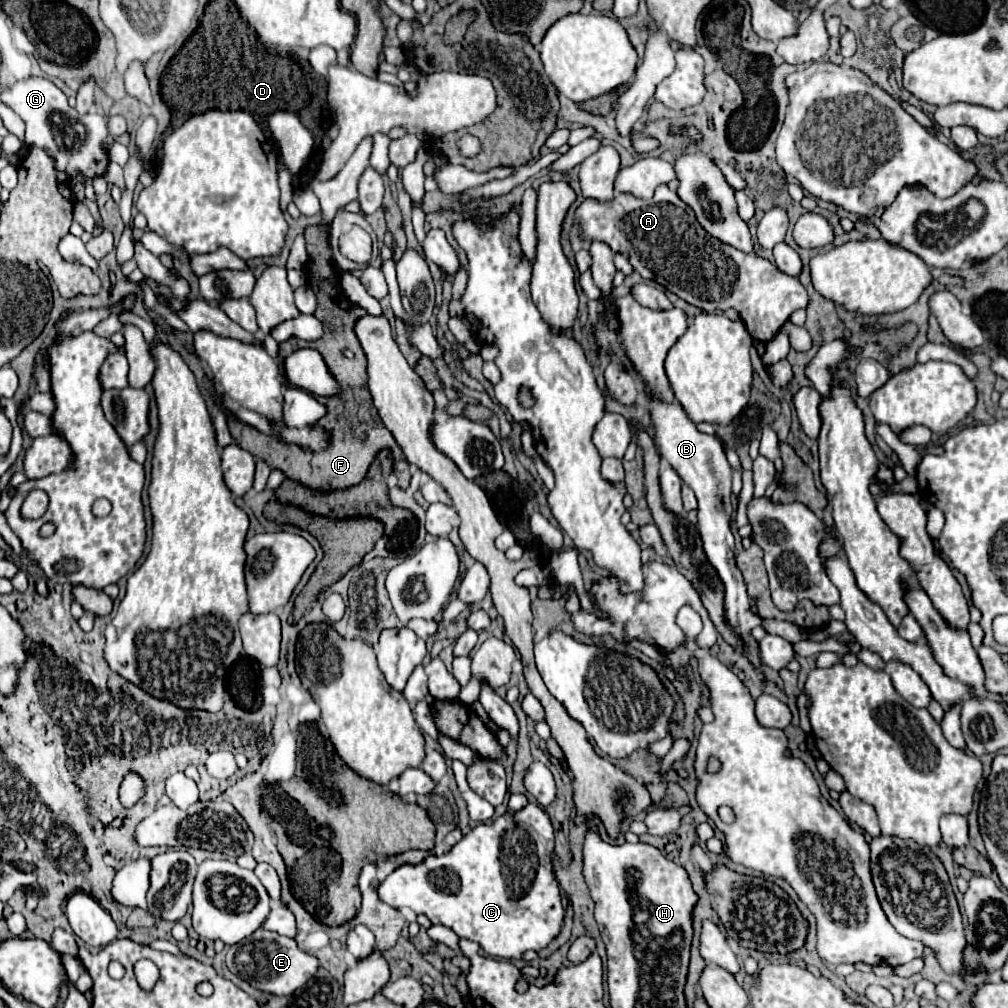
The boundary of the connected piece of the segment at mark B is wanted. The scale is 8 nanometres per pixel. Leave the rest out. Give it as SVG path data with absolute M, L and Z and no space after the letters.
M652 399L648 403L648 409L652 413L662 457L674 467L674 471L678 471L682 482L693 489L698 499L698 531L704 543L704 553L718 571L718 577L722 579L726 589L726 619L742 637L750 635L754 627L762 625L762 619L750 609L746 585L734 565L734 537L730 531L730 515L734 511L731 500L732 467L726 461L722 445L714 437L700 433L678 401L668 405L664 401Z

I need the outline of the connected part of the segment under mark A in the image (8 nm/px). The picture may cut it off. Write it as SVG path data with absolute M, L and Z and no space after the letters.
M660 185L652 199L638 199L630 193L618 193L612 201L598 203L596 199L586 199L576 209L576 219L582 225L582 237L590 241L604 241L610 245L612 251L624 255L636 273L644 279L652 279L664 289L672 291L680 299L688 301L690 305L706 311L706 313L724 313L726 309L736 309L740 319L744 321L748 333L758 341L770 341L784 321L792 315L794 309L806 307L808 295L806 289L800 285L798 279L780 273L770 261L742 253L716 237L708 235L694 217L694 211L680 201L680 197L670 191L666 185Z

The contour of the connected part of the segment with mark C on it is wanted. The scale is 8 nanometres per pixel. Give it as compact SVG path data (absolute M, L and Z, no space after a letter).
M526 803L516 813L506 811L490 823L476 825L444 855L428 855L422 863L400 865L380 883L378 897L398 911L412 909L424 913L434 925L444 925L458 937L478 943L492 957L522 959L528 949L538 951L546 947L562 927L564 907L552 871L552 853L554 829L548 813L540 805Z

